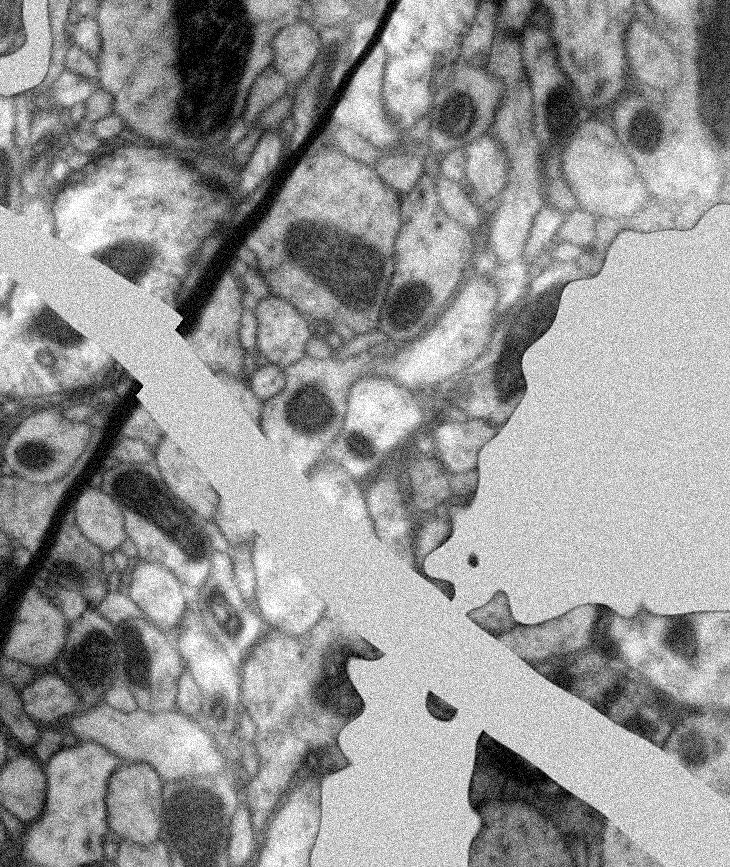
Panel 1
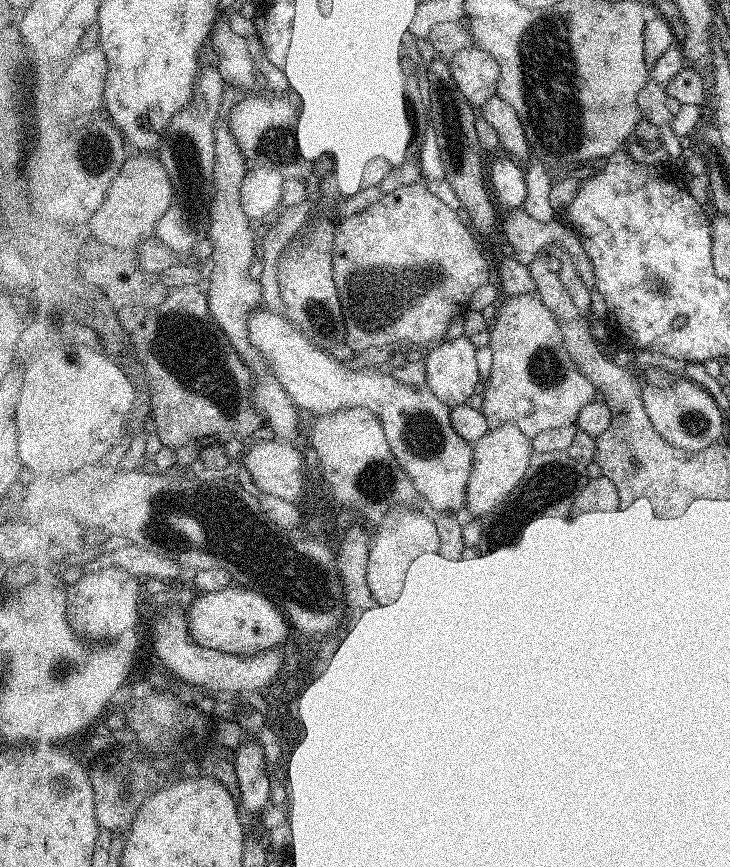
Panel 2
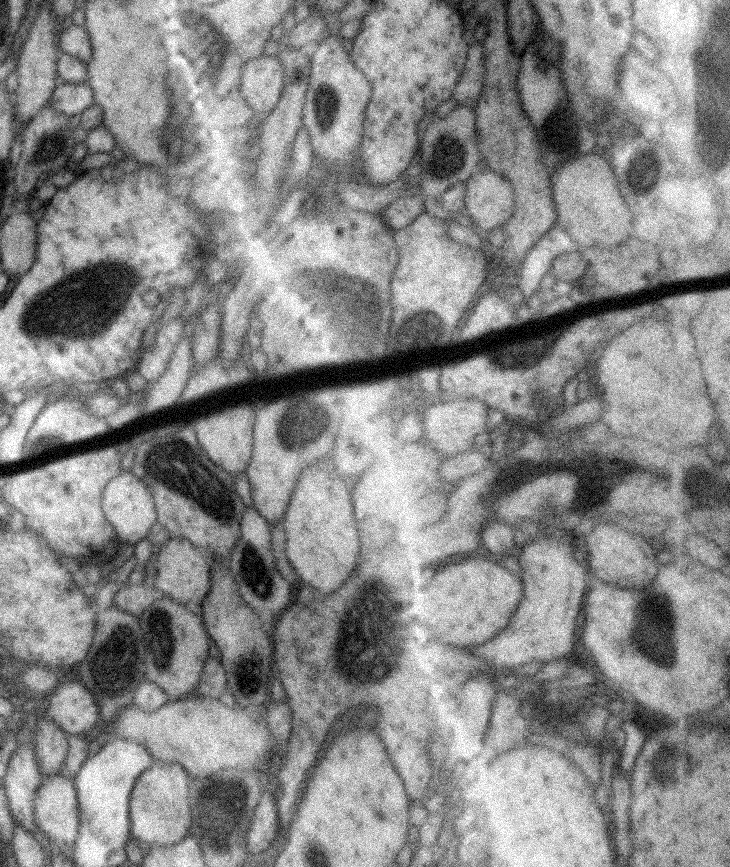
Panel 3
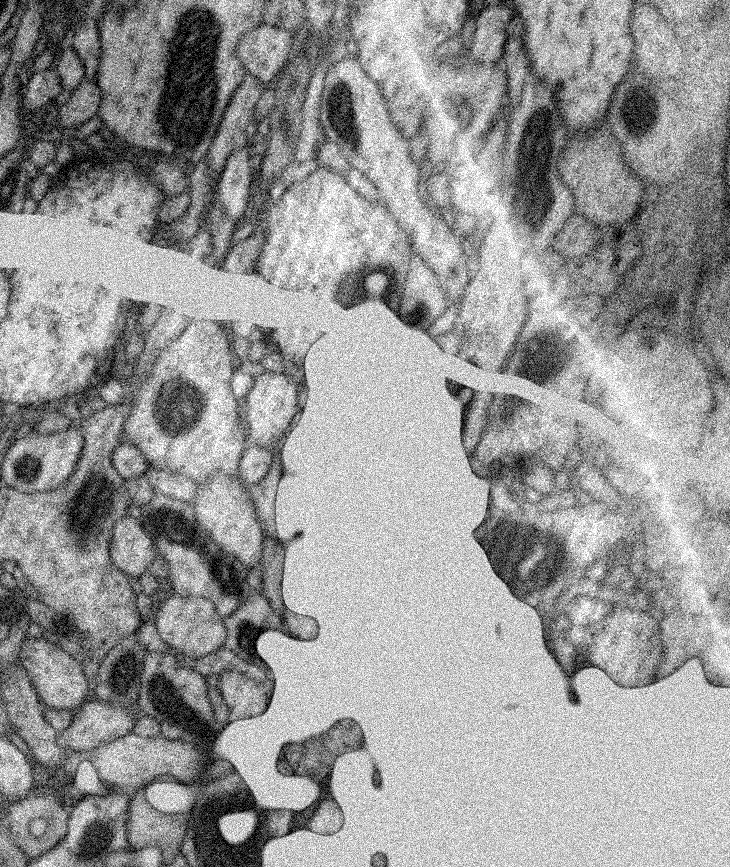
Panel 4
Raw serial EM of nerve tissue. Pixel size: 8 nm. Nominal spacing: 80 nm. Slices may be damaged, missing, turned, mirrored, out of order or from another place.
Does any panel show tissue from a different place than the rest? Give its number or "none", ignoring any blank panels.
none

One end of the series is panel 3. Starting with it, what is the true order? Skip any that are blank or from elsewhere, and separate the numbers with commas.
3, 1, 2, 4

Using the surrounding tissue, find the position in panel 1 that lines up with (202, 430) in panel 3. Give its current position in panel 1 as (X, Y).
(166, 465)

